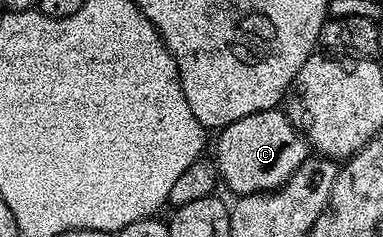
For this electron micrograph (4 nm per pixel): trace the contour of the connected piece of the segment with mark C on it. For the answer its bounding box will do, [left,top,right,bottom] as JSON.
[214,108,310,197]

